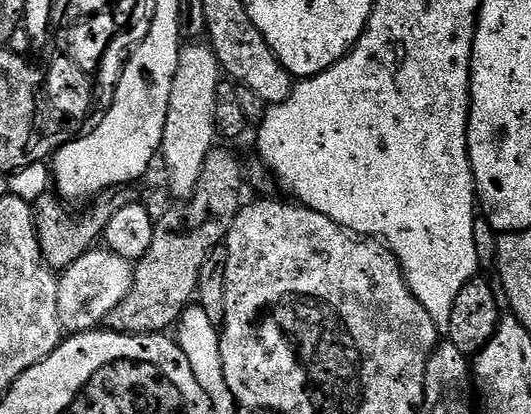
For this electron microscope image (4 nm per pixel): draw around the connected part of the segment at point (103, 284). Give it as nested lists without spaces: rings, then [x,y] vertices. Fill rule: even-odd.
[[[94,249],[79,257],[75,265],[60,272],[57,284],[62,332],[78,335],[80,331],[100,328],[115,305],[119,305],[119,301],[123,301],[123,297],[127,297],[127,293],[133,288],[133,268],[134,264],[130,260],[119,257],[113,251]]]

